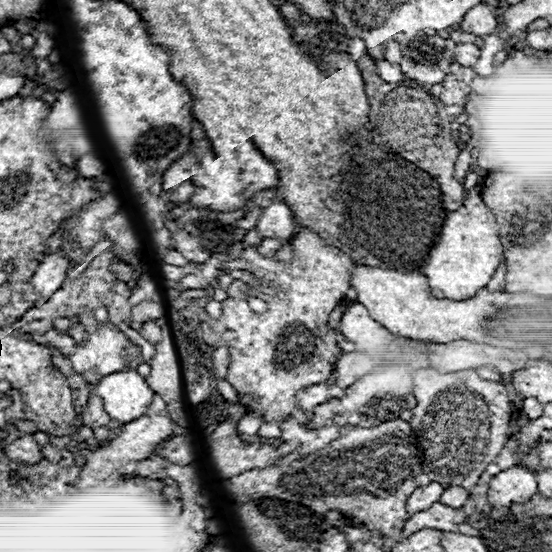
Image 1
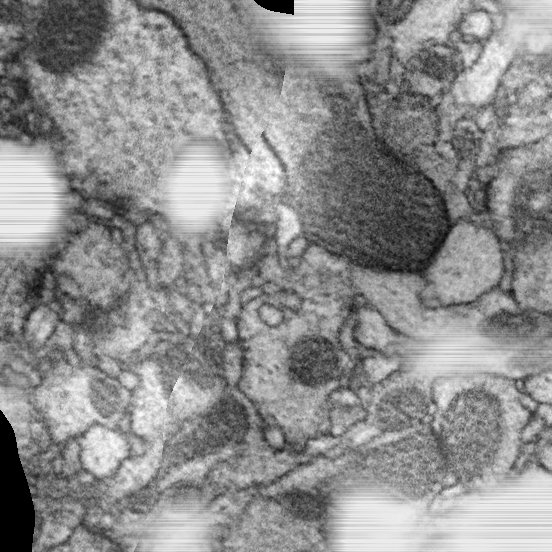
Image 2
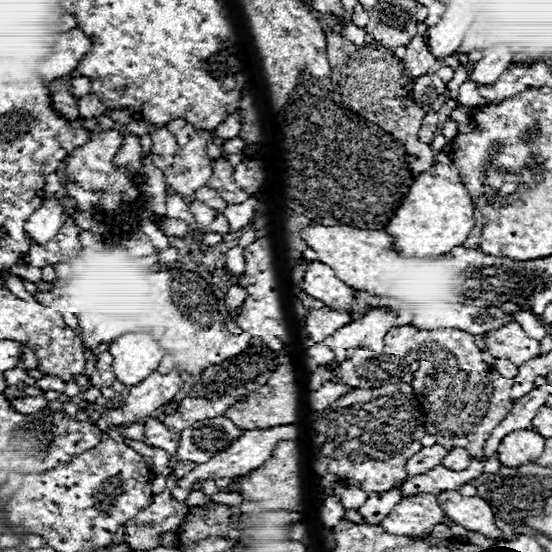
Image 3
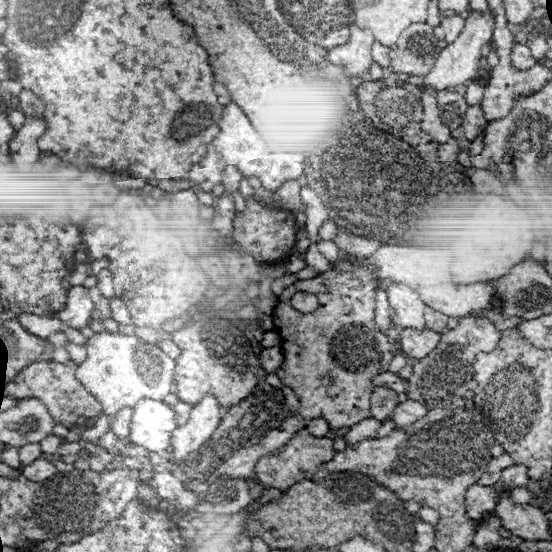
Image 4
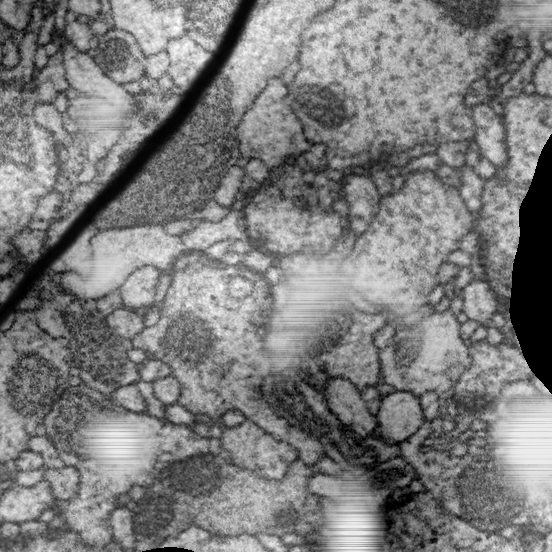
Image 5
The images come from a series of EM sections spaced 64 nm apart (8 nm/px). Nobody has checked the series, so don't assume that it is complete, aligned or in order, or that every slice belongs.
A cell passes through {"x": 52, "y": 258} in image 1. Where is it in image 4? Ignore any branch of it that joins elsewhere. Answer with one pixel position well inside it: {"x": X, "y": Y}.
{"x": 80, "y": 304}

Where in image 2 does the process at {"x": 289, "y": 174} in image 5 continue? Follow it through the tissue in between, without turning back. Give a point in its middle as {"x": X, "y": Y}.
{"x": 236, "y": 245}

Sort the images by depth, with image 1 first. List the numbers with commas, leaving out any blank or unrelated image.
1, 3, 2, 4, 5

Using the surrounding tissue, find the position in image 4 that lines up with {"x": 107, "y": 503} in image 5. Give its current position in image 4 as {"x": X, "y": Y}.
{"x": 440, "y": 516}

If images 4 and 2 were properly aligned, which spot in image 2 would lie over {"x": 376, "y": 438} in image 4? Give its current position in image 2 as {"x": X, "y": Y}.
{"x": 332, "y": 455}

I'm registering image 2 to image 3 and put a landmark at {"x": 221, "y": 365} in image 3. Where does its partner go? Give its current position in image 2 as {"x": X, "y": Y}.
{"x": 199, "y": 423}

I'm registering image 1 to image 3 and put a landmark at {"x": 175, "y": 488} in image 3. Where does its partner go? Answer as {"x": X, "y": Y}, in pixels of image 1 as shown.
{"x": 192, "y": 519}

